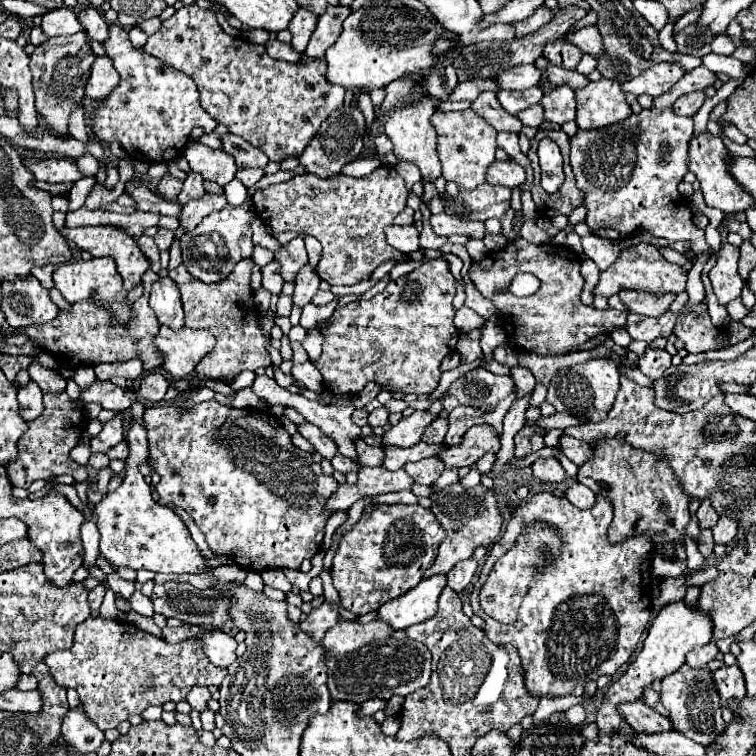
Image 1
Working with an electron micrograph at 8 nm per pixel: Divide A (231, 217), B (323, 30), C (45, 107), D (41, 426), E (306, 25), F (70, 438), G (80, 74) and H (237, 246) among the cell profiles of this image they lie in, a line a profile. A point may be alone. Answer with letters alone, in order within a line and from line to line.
A H
B
C G
D F
E

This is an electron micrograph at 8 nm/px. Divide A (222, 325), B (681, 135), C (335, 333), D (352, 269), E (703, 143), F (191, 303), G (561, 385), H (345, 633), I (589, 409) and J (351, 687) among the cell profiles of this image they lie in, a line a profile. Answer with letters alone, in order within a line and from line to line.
A F
B
C
D
E
G I
H J

